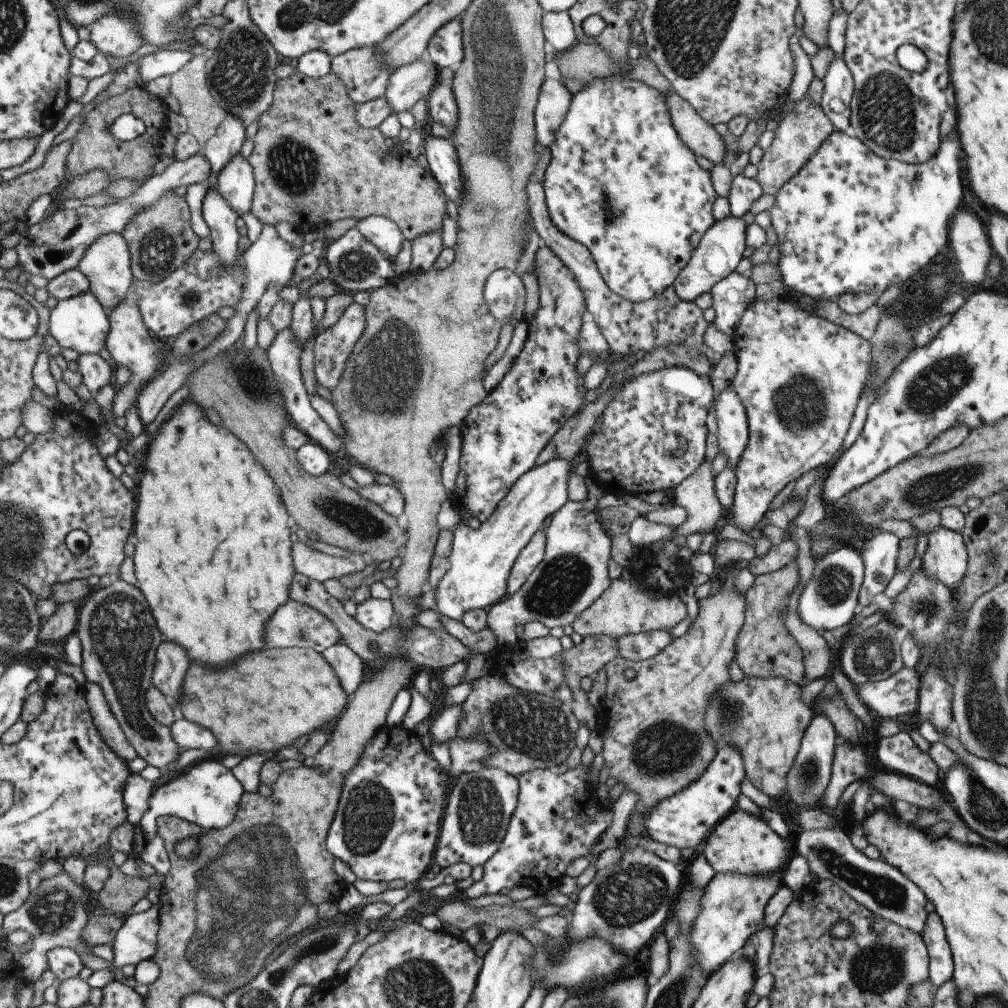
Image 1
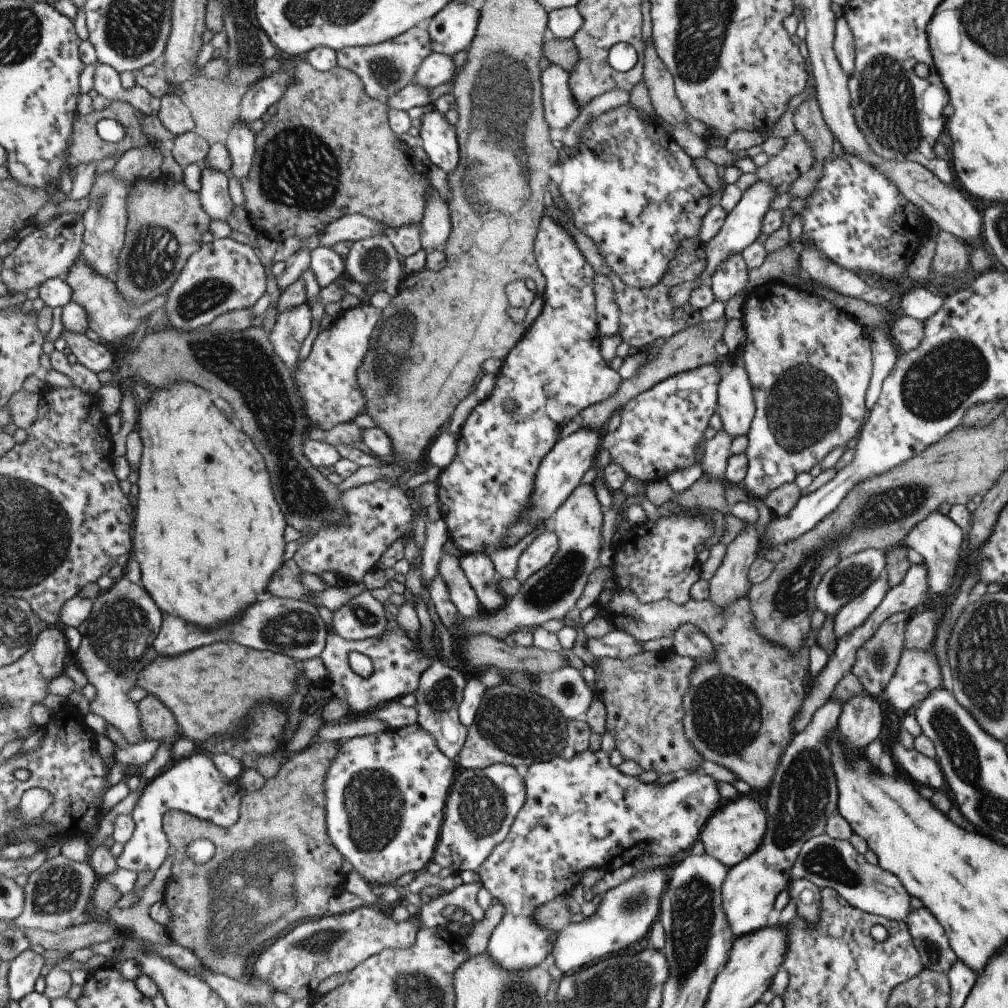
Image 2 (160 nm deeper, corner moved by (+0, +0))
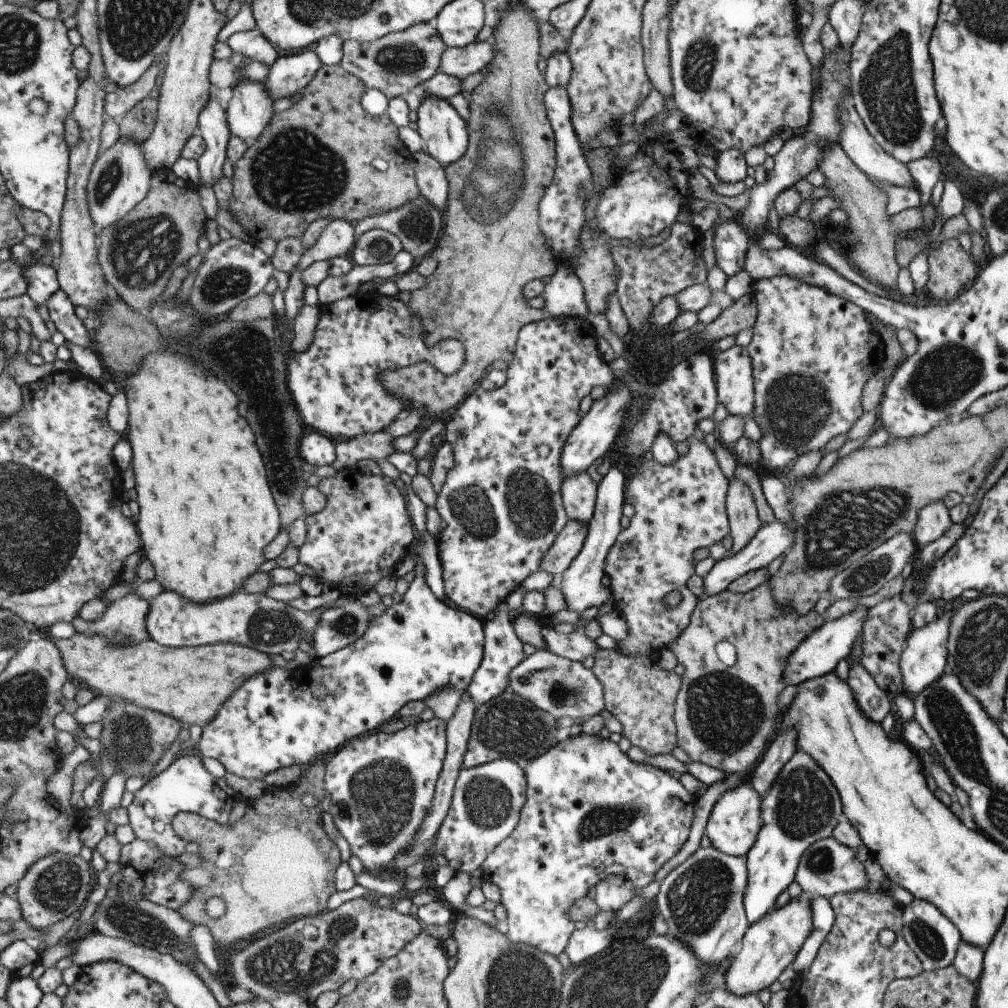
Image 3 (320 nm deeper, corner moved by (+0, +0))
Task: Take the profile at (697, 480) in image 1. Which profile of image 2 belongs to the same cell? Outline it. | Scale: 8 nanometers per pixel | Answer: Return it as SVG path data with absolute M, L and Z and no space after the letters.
M720 429L712 438L703 443L698 462L702 474L707 473L711 478L723 478L726 460L730 457L729 449L732 440L730 434Z

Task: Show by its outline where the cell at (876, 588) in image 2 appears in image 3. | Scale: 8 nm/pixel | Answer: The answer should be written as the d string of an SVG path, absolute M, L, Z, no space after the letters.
M857 604L849 614L833 620L826 619L819 629L807 635L787 657L783 667L783 684L795 687L803 681L811 680L826 672L833 671L837 662L848 656L853 640L862 629L866 610Z

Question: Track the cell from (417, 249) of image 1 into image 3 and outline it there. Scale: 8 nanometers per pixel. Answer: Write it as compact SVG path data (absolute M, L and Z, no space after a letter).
M423 150L414 152L412 157L414 158L414 179L419 194L428 200L428 204L443 212L448 193L444 166Z

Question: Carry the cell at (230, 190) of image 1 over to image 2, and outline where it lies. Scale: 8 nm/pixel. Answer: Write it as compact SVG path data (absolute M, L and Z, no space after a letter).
M234 121L224 142L231 160L228 172L240 183L243 178L247 178L255 153L254 136L251 134L250 126L245 122Z

